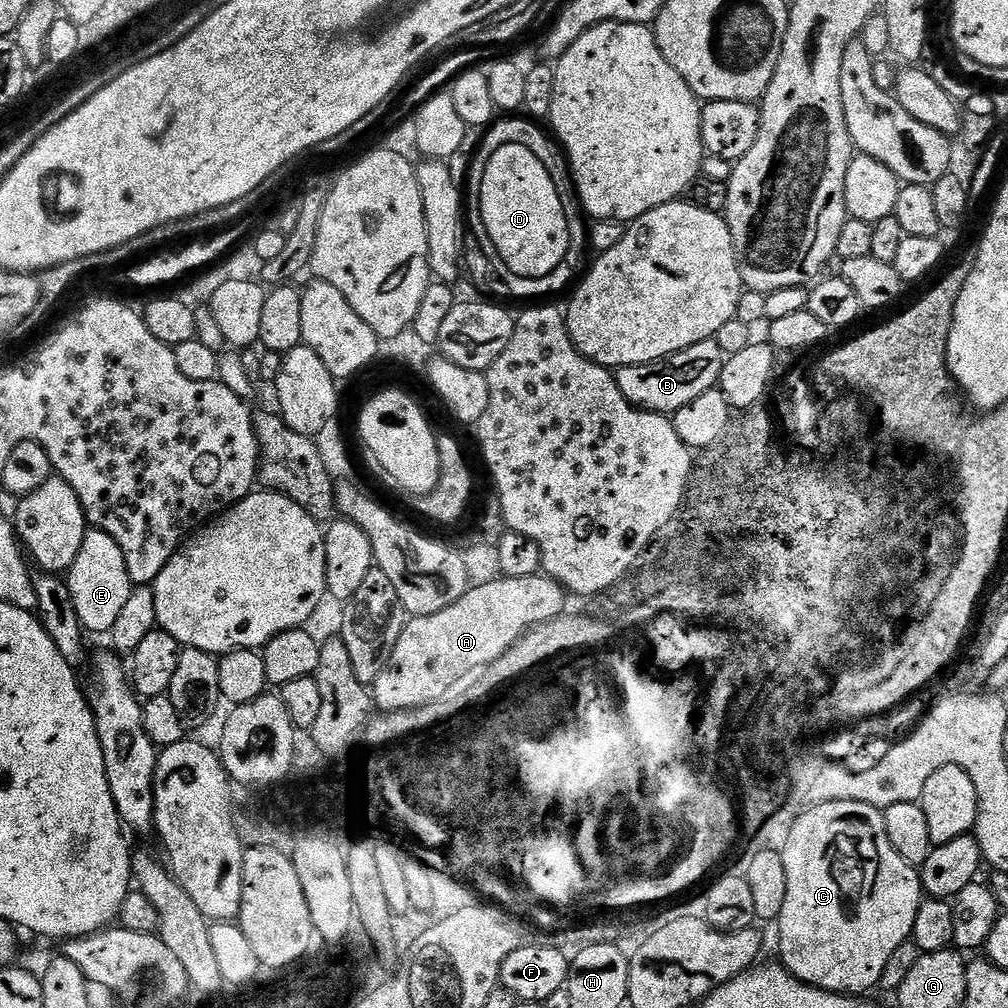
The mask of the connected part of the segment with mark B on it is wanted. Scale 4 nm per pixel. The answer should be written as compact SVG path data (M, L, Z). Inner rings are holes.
M713 338L698 342L664 360L615 369L614 375L618 390L622 390L624 397L636 408L643 408L645 412L674 414L682 410L682 406L690 406L690 402L706 394L706 390L719 385L725 359L723 350Z

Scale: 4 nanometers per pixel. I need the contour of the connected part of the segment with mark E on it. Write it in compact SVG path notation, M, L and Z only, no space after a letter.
M85 531L82 550L78 558L74 558L74 566L68 569L66 579L74 598L74 610L78 610L80 625L89 633L111 633L114 621L118 619L118 613L129 600L134 587L118 542L114 542L114 538L105 532Z

